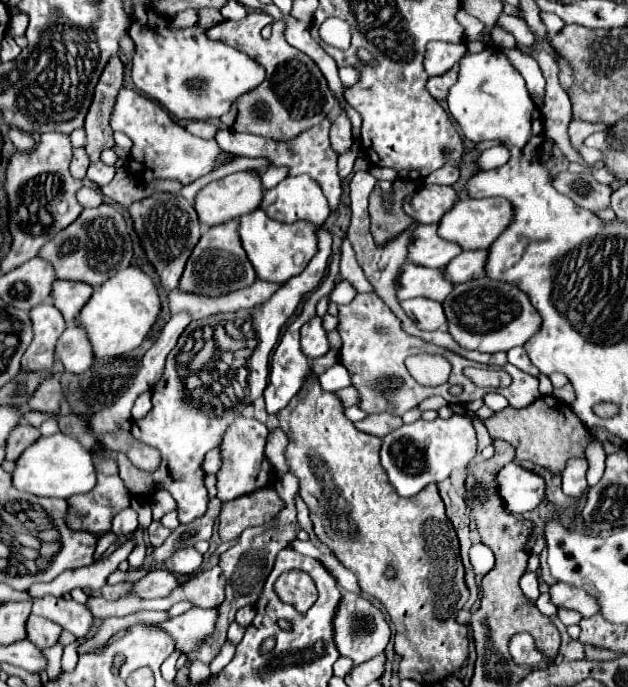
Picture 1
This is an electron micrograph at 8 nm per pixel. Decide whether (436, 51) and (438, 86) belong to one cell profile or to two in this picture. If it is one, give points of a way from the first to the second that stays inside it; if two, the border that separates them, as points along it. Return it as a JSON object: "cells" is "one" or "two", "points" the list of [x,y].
{"cells":"two","points":[[430,77],[441,76],[441,74],[446,74],[457,62],[460,62]]}

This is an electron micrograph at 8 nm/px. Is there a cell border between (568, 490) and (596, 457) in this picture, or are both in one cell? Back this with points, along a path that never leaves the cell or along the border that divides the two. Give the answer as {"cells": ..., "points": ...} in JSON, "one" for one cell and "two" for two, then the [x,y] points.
{"cells":"two","points":[[586,459],[588,460],[588,471],[586,473],[586,481],[588,483],[589,489]]}

